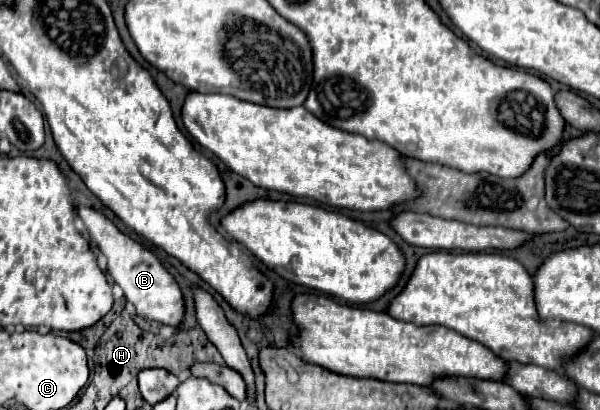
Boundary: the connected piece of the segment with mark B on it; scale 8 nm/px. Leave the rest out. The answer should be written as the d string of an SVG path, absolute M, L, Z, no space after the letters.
M78 202L76 204L76 214L84 222L90 240L94 240L98 250L106 256L108 274L124 290L126 300L134 304L138 316L146 316L146 318L156 320L160 324L178 326L182 316L184 316L182 292L180 292L180 286L176 284L174 276L160 264L160 260L150 250L142 248L138 242L134 242L124 232L120 232L100 210L84 206L84 204Z

